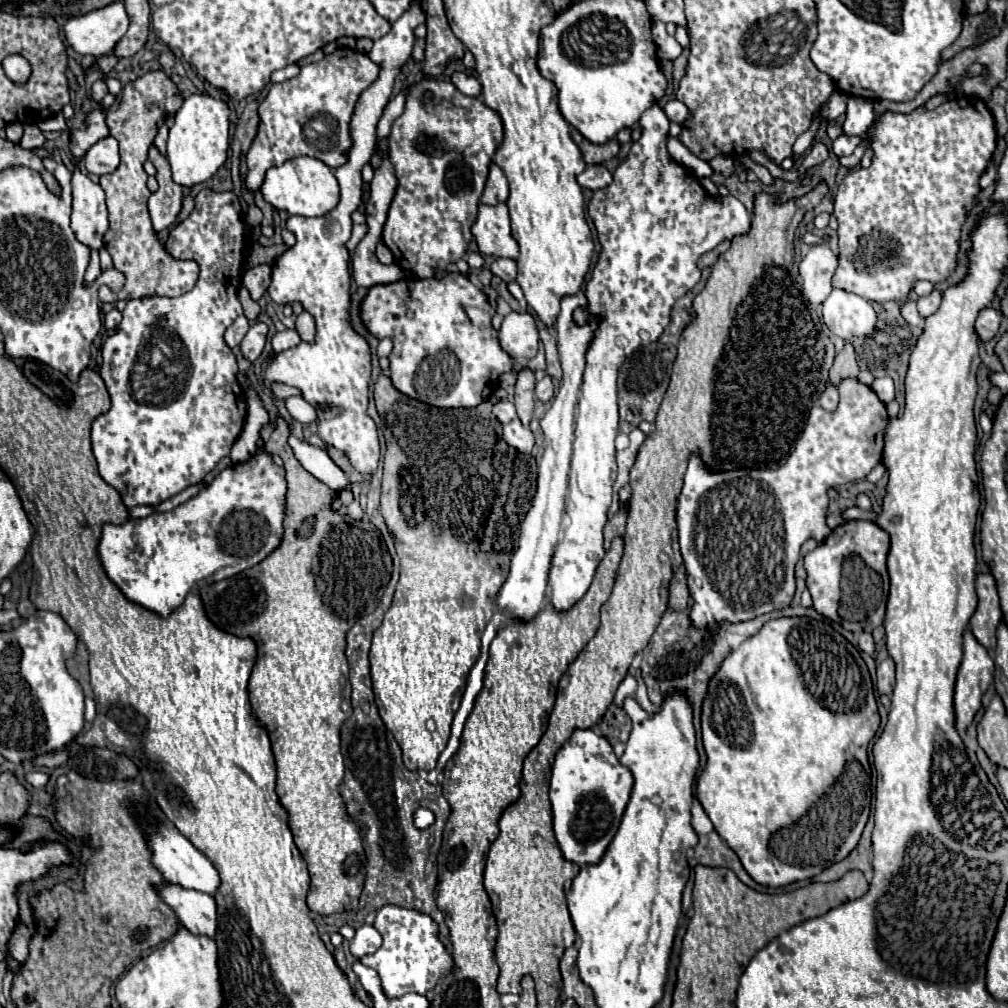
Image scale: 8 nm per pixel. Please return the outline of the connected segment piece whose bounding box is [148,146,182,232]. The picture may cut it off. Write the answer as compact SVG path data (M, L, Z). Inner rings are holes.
M154 146L150 148L148 158L152 160L152 164L158 170L156 180L160 184L158 192L152 194L148 200L148 210L150 210L154 230L160 232L174 224L174 220L182 208L182 186L170 178L170 164L164 156L160 156L160 152Z

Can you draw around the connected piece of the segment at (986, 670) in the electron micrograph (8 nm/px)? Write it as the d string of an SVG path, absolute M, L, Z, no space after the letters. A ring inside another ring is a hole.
M970 630L964 632L964 658L958 668L956 692L954 692L954 712L956 712L956 730L964 736L966 728L980 710L982 694L992 684L994 662L988 656L988 650L976 644L976 638Z

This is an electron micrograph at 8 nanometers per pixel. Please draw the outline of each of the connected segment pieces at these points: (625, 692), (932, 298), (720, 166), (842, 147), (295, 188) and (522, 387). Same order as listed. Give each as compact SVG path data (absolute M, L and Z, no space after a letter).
M628 674L628 676L620 682L620 686L618 686L618 692L616 692L614 702L616 702L618 706L622 706L622 700L624 700L626 696L634 696L634 692L636 692L636 678Z
M938 290L930 292L928 296L920 296L918 298L918 312L920 312L922 318L930 316L932 312L936 312L938 306L940 306L940 292Z
M718 154L718 156L712 158L708 163L715 172L718 172L726 177L734 173L734 160L730 156Z
M841 135L832 142L831 150L836 156L850 156L856 148L856 144L861 142L861 138L857 136Z
M310 156L292 158L282 166L270 168L260 186L260 192L262 198L268 204L272 204L276 210L288 210L288 214L300 214L300 216L326 214L338 204L338 196L340 196L340 188L334 172L324 162Z
M524 366L524 368L518 372L514 406L516 406L518 418L520 418L522 424L526 424L526 426L528 426L528 422L530 422L530 418L532 418L532 408L534 408L534 384L536 384L534 372L532 372L528 366Z

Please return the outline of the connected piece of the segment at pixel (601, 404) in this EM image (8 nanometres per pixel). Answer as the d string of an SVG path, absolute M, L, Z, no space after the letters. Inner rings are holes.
M654 104L644 116L640 118L642 136L636 140L626 156L626 160L616 168L614 182L608 188L596 190L590 204L588 214L596 226L598 242L602 246L598 254L598 262L592 270L592 278L588 280L584 294L588 304L574 312L576 324L586 324L592 318L598 320L596 332L590 340L586 350L586 368L584 380L580 386L580 400L578 400L578 418L574 430L574 452L570 464L570 484L568 496L574 504L570 514L570 526L566 528L562 540L556 546L556 554L552 558L550 568L550 592L548 598L556 610L568 610L576 604L588 590L596 566L604 558L602 546L602 528L606 524L606 512L612 500L612 484L616 480L616 448L614 440L618 434L618 372L628 354L634 354L640 346L656 342L666 326L670 324L670 312L674 302L684 296L690 288L694 288L700 280L700 272L696 268L698 258L704 252L716 248L722 240L734 238L738 234L746 234L750 228L750 214L746 208L734 198L724 196L718 204L700 184L700 180L688 170L686 166L672 160L668 154L668 128L670 120Z

